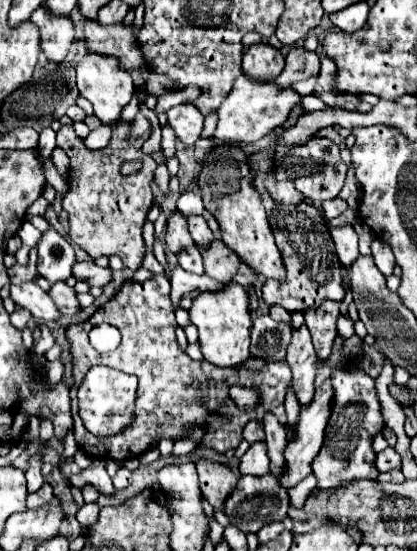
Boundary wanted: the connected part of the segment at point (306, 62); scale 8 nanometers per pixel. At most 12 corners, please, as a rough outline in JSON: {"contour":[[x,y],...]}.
{"contour":[[302,47],[290,49],[280,91],[296,81],[318,75],[320,57]]}

